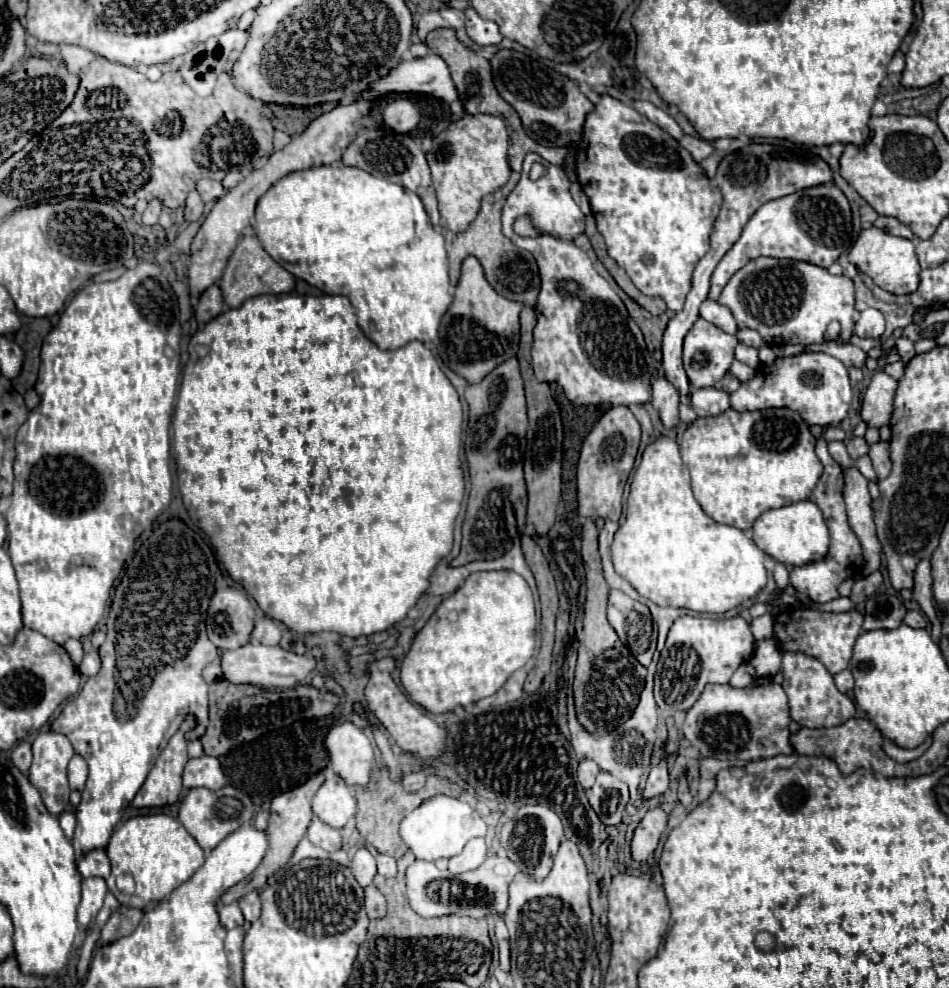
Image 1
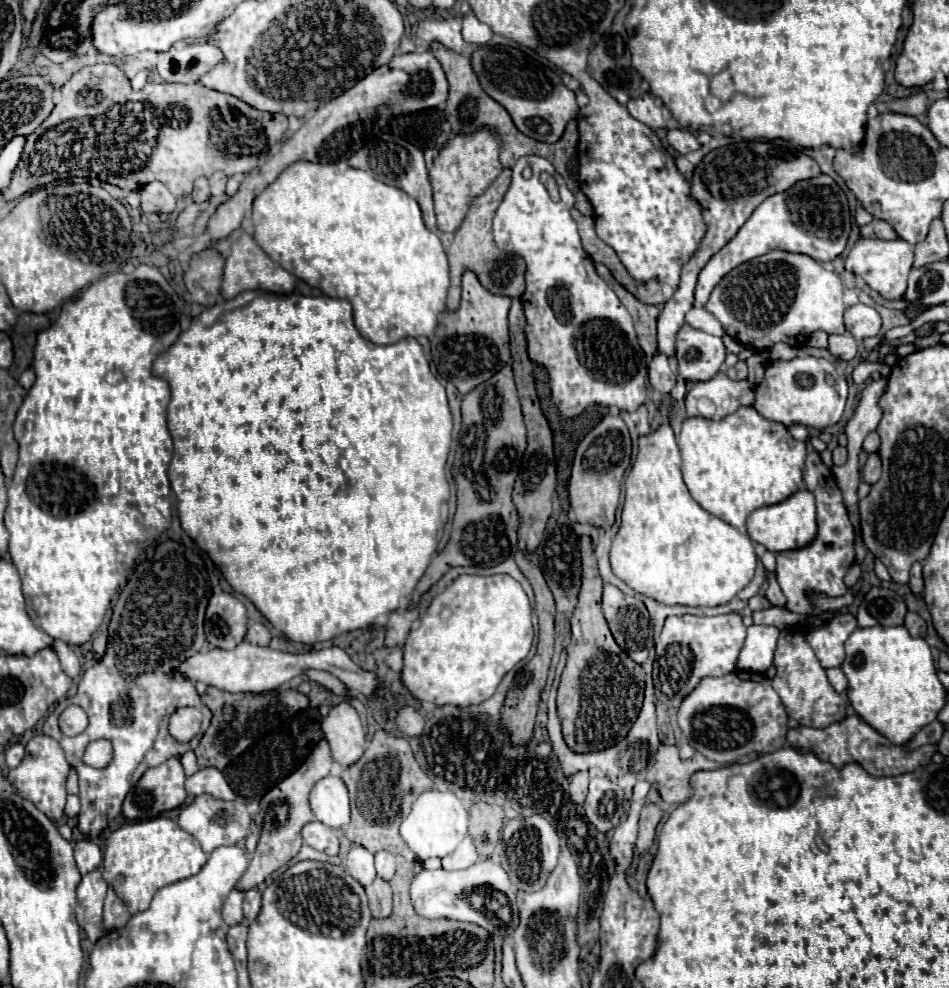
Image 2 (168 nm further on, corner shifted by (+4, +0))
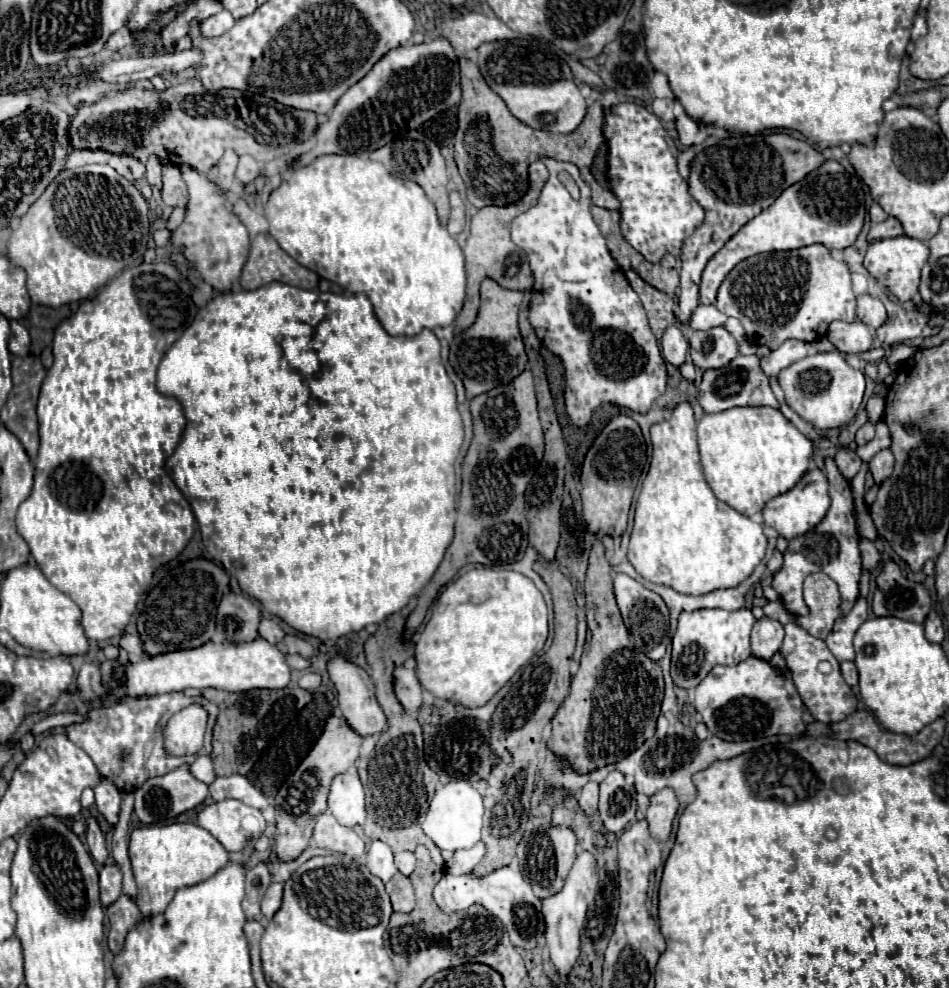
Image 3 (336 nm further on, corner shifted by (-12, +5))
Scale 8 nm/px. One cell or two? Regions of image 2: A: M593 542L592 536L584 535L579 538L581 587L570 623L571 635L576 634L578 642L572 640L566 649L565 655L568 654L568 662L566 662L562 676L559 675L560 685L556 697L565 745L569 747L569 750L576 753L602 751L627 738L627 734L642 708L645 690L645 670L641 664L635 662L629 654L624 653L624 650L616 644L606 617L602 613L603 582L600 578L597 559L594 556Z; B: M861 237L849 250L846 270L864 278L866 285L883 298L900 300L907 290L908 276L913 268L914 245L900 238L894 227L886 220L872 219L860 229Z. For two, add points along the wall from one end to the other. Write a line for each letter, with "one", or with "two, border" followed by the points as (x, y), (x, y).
A: one
B: two, border (861, 237), (884, 239), (899, 237)

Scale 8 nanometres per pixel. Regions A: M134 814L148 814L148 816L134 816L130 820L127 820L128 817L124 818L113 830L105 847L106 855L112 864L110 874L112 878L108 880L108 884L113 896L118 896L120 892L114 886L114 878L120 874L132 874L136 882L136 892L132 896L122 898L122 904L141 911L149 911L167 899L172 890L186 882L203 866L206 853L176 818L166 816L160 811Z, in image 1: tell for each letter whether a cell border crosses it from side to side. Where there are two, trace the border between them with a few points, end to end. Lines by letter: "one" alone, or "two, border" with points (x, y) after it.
A: one

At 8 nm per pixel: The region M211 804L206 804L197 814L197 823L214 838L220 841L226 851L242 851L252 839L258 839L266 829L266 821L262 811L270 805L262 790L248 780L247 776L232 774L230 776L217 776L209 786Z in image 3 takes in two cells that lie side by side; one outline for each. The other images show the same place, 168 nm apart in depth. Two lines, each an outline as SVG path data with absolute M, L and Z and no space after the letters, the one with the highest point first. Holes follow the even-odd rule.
M239 774L217 776L209 786L209 796L214 802L236 799L256 809L266 809L270 805L265 793L256 789L247 776Z
M236 799L206 804L197 814L197 821L226 851L242 851L266 829L262 811Z

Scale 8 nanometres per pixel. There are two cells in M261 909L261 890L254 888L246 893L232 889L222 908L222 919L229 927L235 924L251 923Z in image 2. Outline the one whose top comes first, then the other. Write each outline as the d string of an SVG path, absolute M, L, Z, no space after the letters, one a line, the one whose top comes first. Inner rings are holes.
M254 888L247 890L244 893L243 901L243 916L245 916L246 923L253 922L258 917L261 909L261 890Z
M232 889L230 895L226 897L222 908L222 919L229 927L235 924L246 923L243 916L244 892Z

